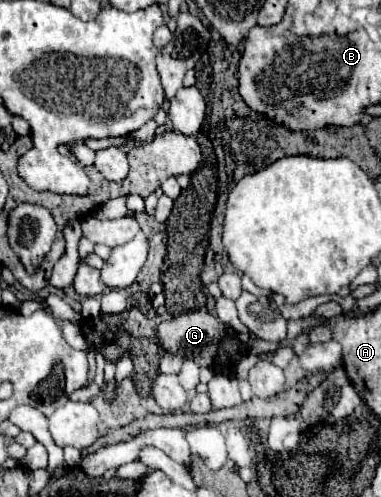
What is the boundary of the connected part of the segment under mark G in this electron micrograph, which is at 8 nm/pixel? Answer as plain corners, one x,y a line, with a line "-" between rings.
206,310
186,312
162,322
158,340
170,354
180,354
198,366
210,366
220,342
220,320

